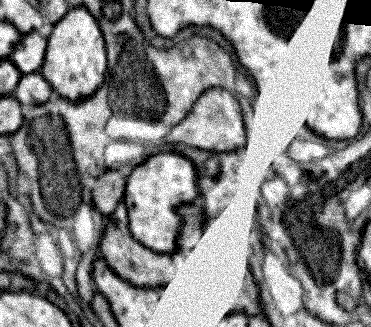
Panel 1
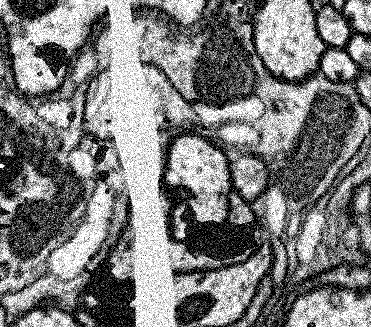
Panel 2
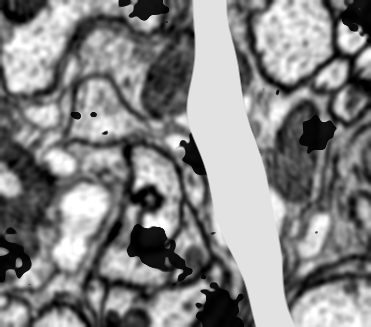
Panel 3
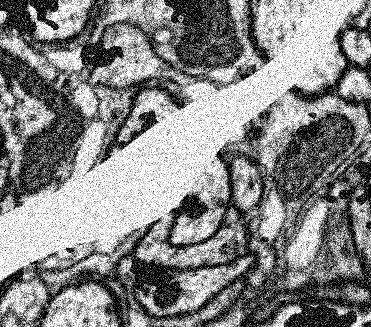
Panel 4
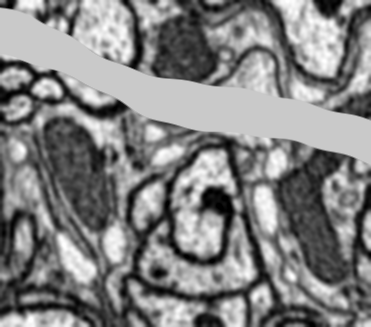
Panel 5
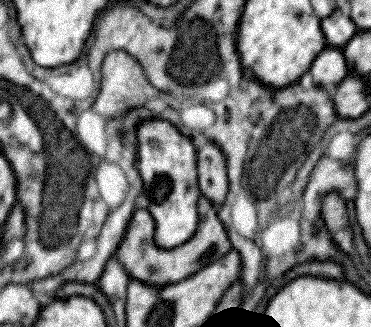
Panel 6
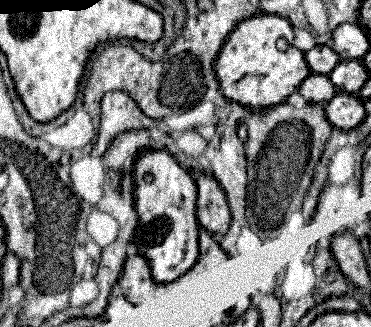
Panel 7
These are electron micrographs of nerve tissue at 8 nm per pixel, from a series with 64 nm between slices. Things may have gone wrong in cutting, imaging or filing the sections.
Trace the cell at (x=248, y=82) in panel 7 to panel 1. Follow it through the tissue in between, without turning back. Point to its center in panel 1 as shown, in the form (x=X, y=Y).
(x=75, y=59)

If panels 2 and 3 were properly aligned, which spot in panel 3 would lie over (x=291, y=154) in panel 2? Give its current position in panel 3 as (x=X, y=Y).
(x=279, y=156)

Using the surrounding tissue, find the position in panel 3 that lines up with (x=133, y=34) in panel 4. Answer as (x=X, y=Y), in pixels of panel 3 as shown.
(x=101, y=86)

